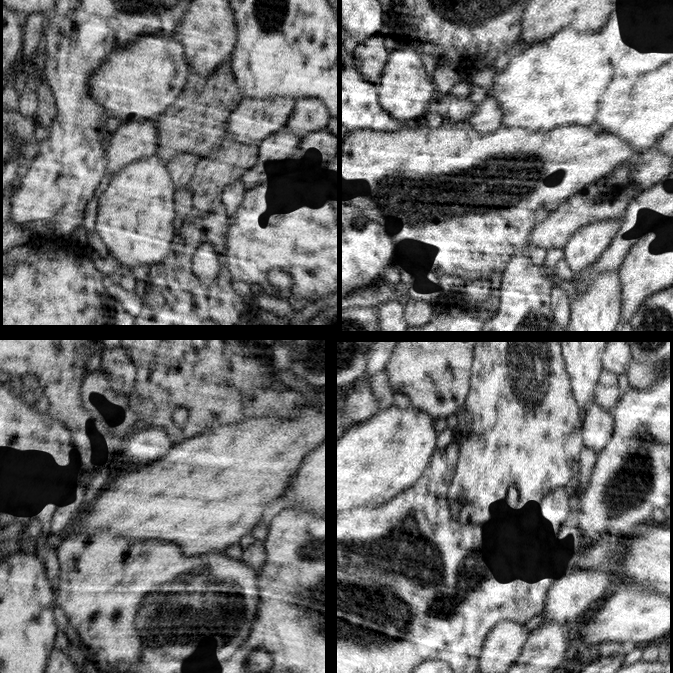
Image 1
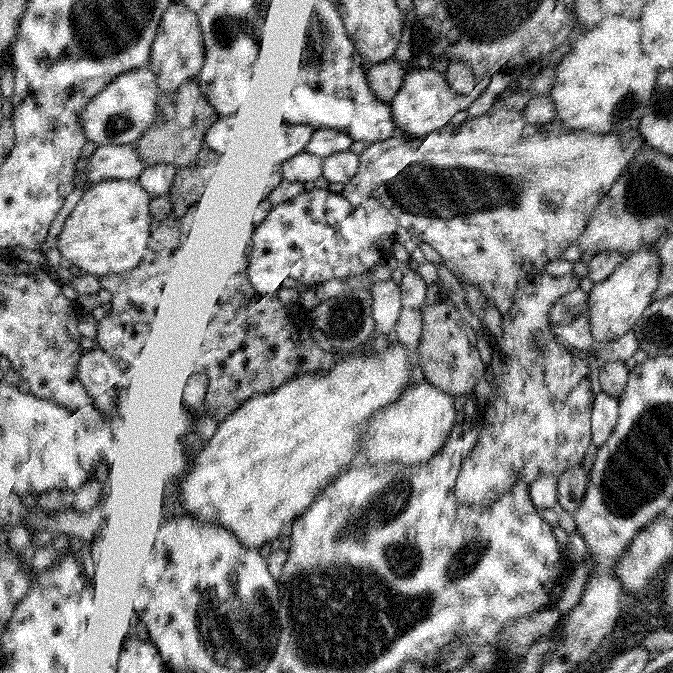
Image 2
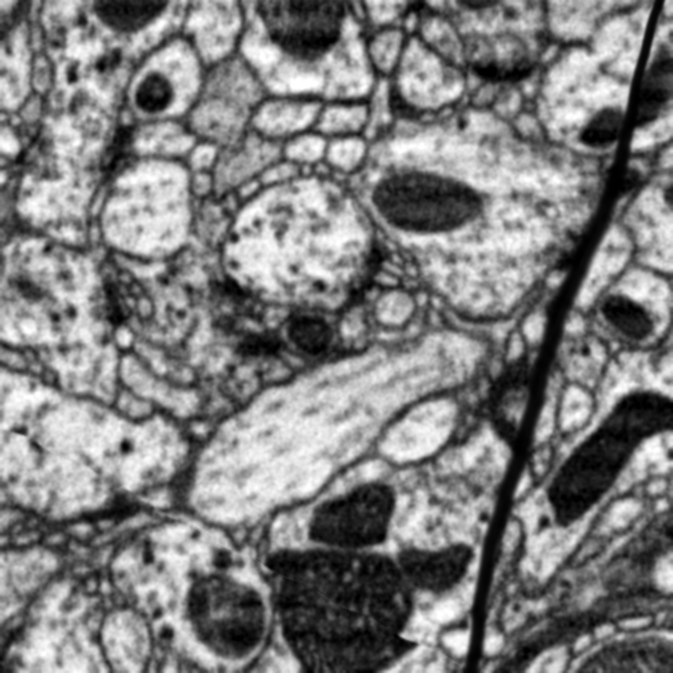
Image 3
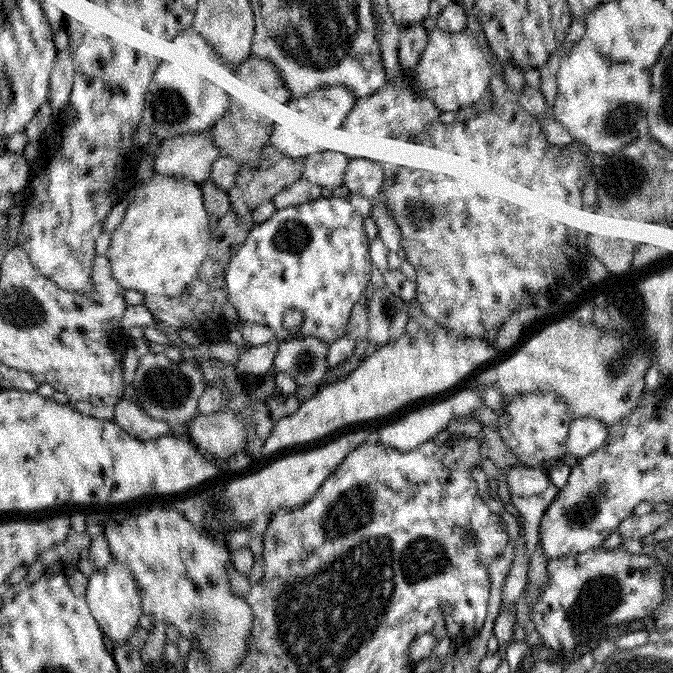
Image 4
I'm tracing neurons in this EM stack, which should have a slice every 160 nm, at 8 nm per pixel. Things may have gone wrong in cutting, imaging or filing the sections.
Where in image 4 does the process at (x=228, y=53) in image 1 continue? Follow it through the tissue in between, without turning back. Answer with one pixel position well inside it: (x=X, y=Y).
(x=224, y=17)

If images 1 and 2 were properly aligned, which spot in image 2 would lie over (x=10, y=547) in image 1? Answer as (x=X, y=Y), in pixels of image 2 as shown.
(x=46, y=539)

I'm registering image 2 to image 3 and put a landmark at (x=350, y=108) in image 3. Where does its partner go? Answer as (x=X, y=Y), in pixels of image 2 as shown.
(x=353, y=130)

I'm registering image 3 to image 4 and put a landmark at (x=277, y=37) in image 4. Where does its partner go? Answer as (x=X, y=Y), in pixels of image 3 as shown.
(x=274, y=26)

